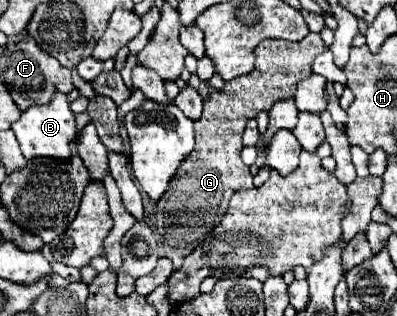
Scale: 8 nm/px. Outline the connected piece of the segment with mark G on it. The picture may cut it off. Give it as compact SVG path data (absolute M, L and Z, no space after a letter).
M310 32L300 42L264 40L256 48L254 72L226 82L222 92L212 88L210 100L204 102L202 118L194 122L196 148L192 156L188 156L186 164L182 164L182 168L178 170L174 182L170 182L170 190L166 192L162 202L156 204L156 230L162 242L164 256L170 258L174 264L174 272L182 268L188 252L192 254L192 250L206 240L210 230L220 224L232 194L252 188L250 168L240 160L242 132L248 118L256 118L264 110L268 112L278 100L294 98L298 82L306 80L312 74L312 60L324 50L326 46L320 34L314 32Z

